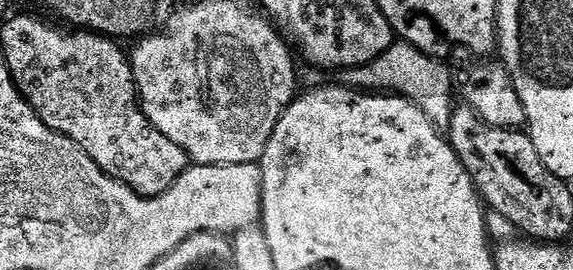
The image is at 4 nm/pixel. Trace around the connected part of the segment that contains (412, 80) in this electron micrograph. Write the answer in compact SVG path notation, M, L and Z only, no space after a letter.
M424 56L424 64L408 64L405 68L380 68L381 66L365 66L350 68L339 73L338 80L345 88L354 88L362 92L377 94L395 94L405 96L414 106L426 114L429 122L437 128L447 129L454 101L452 101L452 72L444 65L443 59L435 56Z

